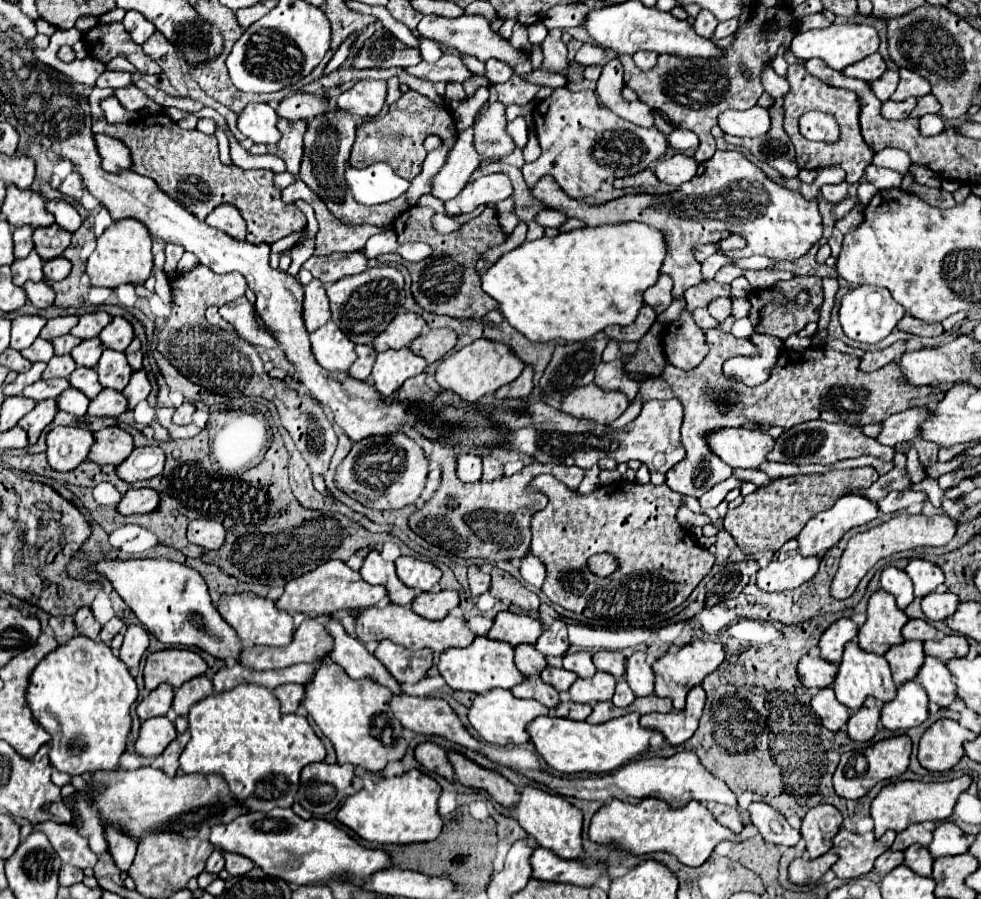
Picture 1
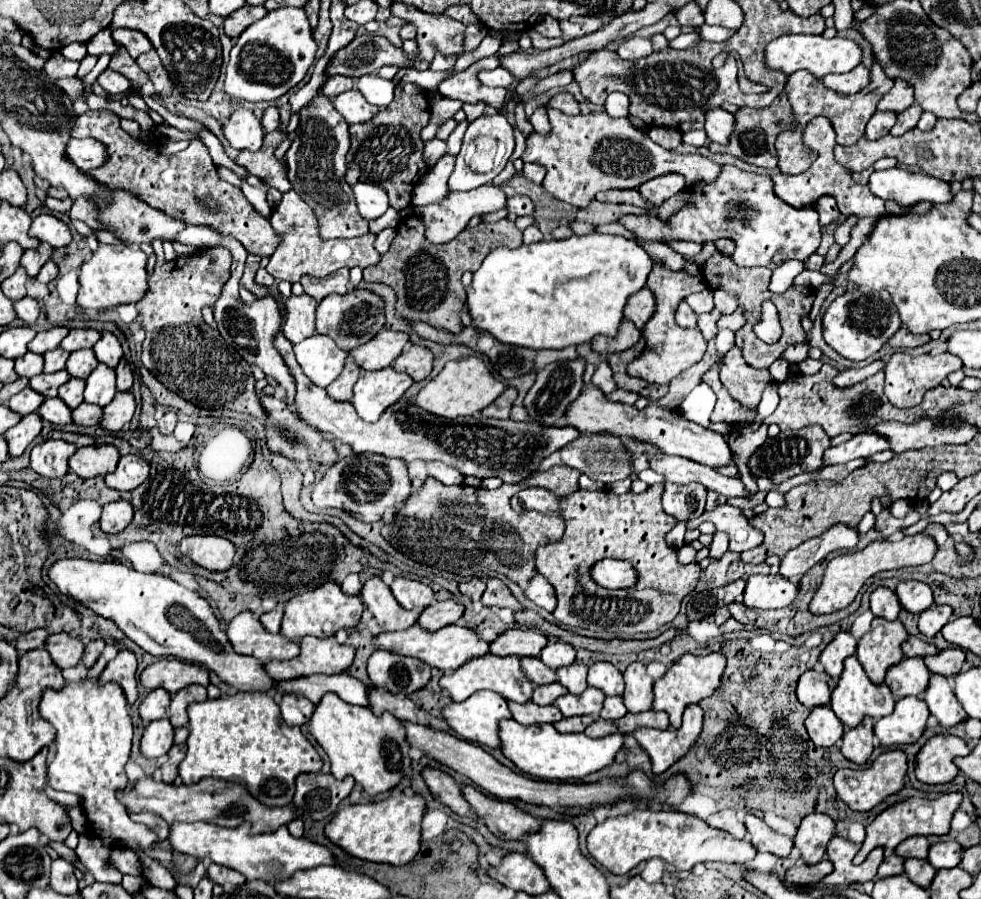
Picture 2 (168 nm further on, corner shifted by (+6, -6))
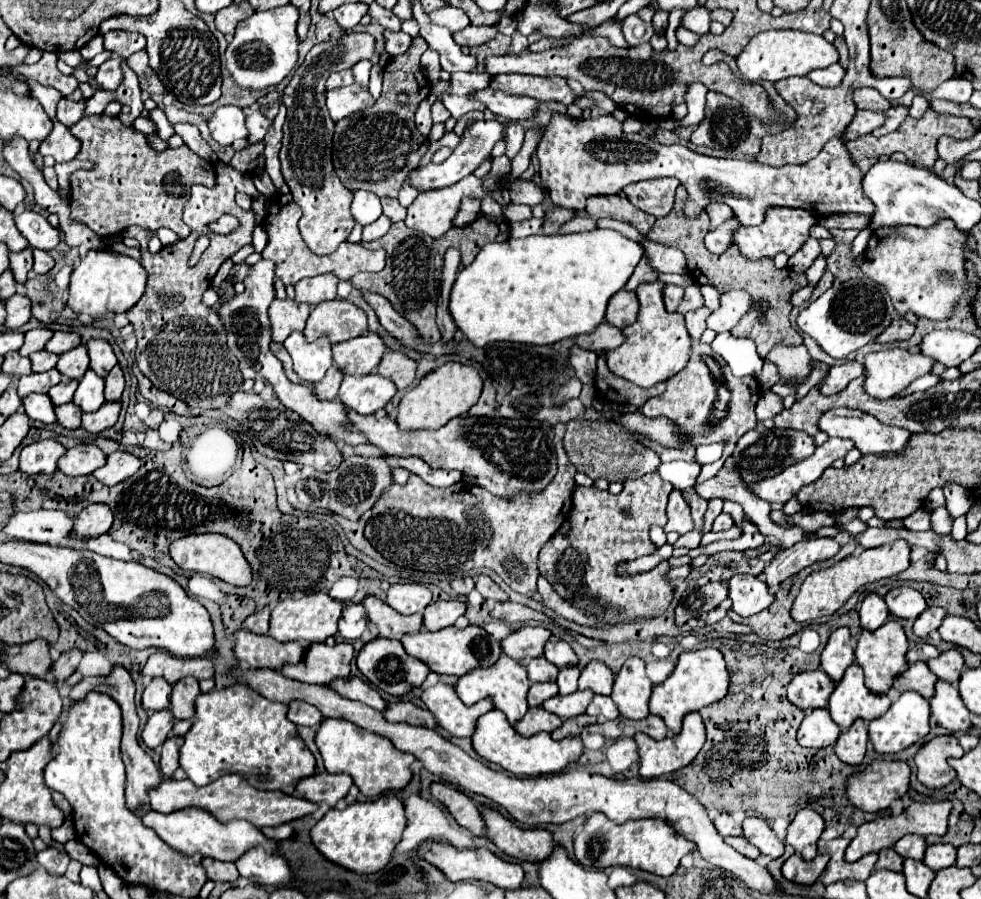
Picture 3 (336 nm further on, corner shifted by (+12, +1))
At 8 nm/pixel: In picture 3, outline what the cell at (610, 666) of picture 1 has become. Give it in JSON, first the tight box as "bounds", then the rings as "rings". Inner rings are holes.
{"bounds":[578,660,614,696],"rings":[[[592,660],[590,664],[586,664],[582,668],[578,686],[580,688],[590,688],[596,694],[608,696],[612,692],[612,686],[614,686],[614,674],[606,664],[602,664],[598,660]]]}

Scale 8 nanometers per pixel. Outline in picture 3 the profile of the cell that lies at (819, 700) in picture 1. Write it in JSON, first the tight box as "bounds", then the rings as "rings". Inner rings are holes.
{"bounds":[798,708,840,748],"rings":[[[826,708],[808,710],[806,718],[798,728],[798,744],[806,748],[824,748],[836,742],[840,736],[838,724],[832,720]]]}

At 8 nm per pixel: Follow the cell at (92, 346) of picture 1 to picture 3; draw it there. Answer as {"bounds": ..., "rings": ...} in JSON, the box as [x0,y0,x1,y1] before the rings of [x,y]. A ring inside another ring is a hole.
{"bounds":[56,344,88,380],"rings":[[[80,344],[78,348],[72,348],[68,350],[66,354],[60,356],[56,368],[60,370],[60,374],[64,374],[66,378],[74,378],[74,380],[80,380],[84,376],[84,372],[88,370],[88,352],[86,352],[86,346]]]}

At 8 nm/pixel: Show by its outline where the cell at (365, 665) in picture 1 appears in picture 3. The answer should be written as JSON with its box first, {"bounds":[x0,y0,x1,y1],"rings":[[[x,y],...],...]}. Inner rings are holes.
{"bounds":[382,700,436,728],"rings":[[[398,700],[398,702],[388,702],[384,712],[382,712],[384,720],[388,722],[406,722],[406,724],[414,724],[414,726],[426,726],[426,728],[434,728],[436,720],[428,710],[422,710],[418,706],[414,706],[412,702],[406,700]]]}

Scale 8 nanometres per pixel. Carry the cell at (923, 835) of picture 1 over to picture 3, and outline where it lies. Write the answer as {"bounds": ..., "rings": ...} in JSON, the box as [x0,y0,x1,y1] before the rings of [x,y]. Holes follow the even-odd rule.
{"bounds":[894,834,926,860],"rings":[[[906,834],[904,838],[900,838],[894,844],[894,850],[902,856],[902,858],[914,858],[914,860],[922,860],[924,858],[924,850],[926,850],[926,840],[918,834]]]}

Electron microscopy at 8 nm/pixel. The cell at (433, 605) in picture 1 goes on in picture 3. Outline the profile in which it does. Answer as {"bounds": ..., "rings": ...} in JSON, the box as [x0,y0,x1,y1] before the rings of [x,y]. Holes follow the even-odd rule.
{"bounds":[424,600,466,630],"rings":[[[460,600],[448,602],[430,602],[424,610],[424,628],[426,630],[440,630],[444,626],[452,626],[458,616],[466,612],[466,604]]]}

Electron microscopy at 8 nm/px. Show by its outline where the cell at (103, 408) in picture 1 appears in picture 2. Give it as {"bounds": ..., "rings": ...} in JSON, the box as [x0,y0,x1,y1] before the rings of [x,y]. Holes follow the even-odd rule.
{"bounds":[72,403,102,427],"rings":[[[82,403],[78,409],[72,411],[72,421],[76,425],[84,425],[84,427],[90,427],[90,425],[96,425],[102,417],[102,407],[98,405],[88,405],[88,403]]]}

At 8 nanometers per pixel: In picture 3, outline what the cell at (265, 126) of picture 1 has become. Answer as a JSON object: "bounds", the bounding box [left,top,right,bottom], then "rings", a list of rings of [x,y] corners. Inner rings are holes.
{"bounds":[208,106,248,146],"rings":[[[222,106],[208,120],[212,138],[220,146],[232,146],[236,140],[248,138],[248,128],[244,122],[244,112],[238,106]]]}

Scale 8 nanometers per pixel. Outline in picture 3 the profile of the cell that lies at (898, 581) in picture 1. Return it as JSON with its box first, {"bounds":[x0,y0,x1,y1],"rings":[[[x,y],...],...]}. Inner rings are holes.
{"bounds":[860,594,888,630],"rings":[[[868,594],[860,606],[860,626],[866,630],[880,628],[888,618],[888,606],[882,596]]]}

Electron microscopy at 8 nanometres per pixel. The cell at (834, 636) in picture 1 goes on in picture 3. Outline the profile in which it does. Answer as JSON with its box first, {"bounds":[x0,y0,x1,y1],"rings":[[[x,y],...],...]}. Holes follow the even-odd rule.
{"bounds":[822,628,854,682],"rings":[[[838,628],[830,634],[830,640],[826,648],[822,650],[822,670],[838,682],[844,674],[844,670],[854,662],[854,648],[852,648],[852,636],[848,628]]]}

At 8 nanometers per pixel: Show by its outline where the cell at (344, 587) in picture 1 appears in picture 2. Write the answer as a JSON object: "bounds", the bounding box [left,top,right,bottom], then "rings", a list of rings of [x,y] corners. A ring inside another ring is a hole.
{"bounds":[260,581,364,641],"rings":[[[330,581],[330,583],[326,583],[326,585],[318,587],[318,589],[312,589],[312,591],[306,591],[302,595],[292,597],[288,603],[279,602],[274,611],[260,615],[260,623],[270,633],[278,633],[278,627],[282,623],[280,633],[290,641],[298,641],[298,639],[302,639],[306,635],[326,639],[326,637],[336,635],[336,631],[340,631],[340,629],[346,629],[346,631],[354,629],[360,623],[362,611],[364,611],[364,605],[362,605],[360,597],[344,595],[340,585]]]}

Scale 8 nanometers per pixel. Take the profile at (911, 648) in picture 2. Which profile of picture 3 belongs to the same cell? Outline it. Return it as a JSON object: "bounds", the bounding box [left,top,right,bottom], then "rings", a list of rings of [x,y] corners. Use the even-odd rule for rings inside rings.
{"bounds":[906,642,940,662],"rings":[[[918,642],[914,648],[910,648],[908,652],[906,652],[906,660],[908,662],[916,662],[916,660],[930,660],[930,658],[936,658],[940,652],[938,652],[938,648],[936,646],[932,646],[932,644],[926,644],[926,642]]]}

